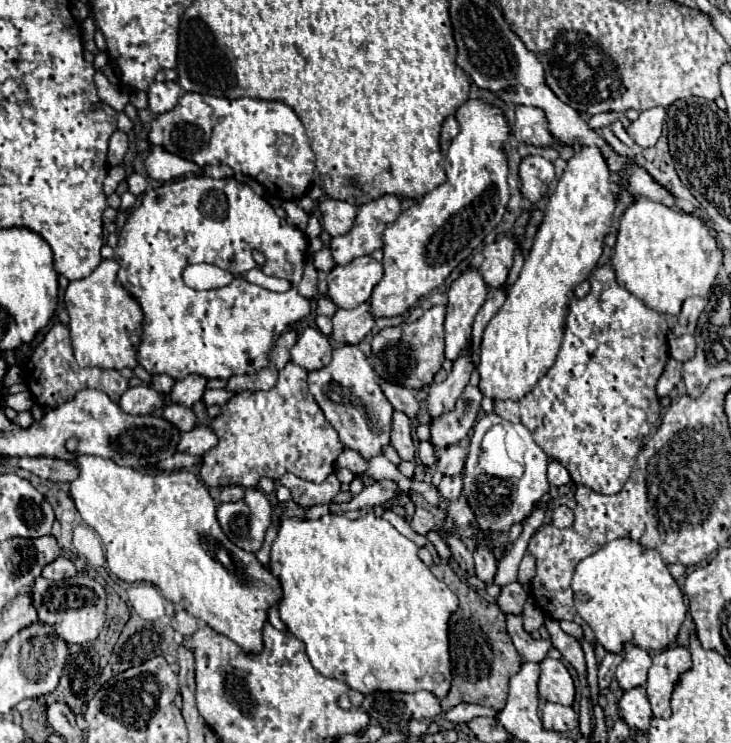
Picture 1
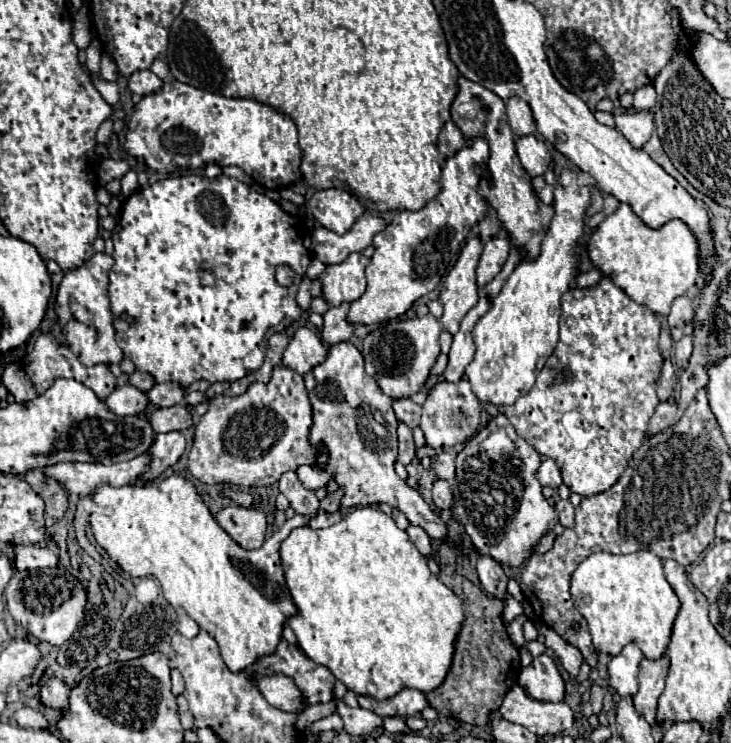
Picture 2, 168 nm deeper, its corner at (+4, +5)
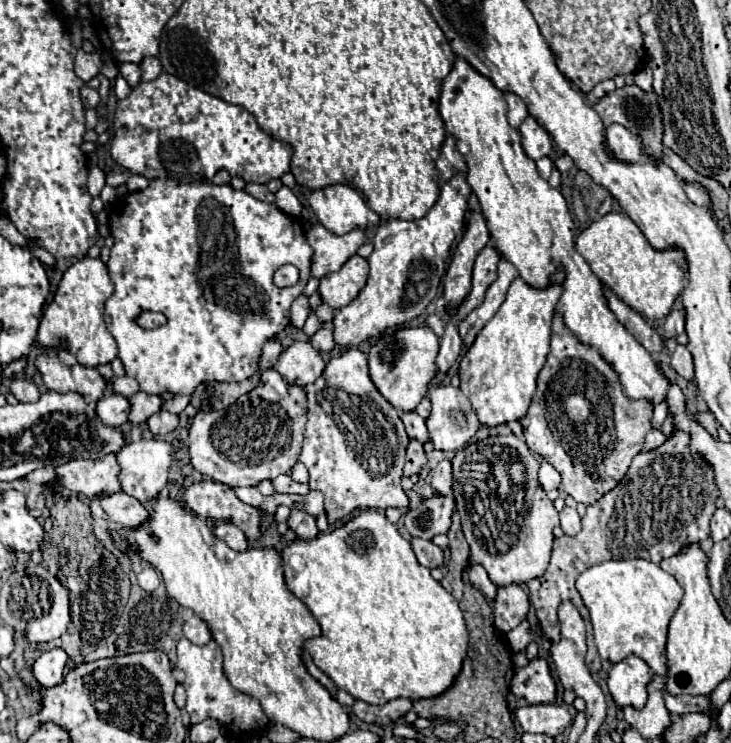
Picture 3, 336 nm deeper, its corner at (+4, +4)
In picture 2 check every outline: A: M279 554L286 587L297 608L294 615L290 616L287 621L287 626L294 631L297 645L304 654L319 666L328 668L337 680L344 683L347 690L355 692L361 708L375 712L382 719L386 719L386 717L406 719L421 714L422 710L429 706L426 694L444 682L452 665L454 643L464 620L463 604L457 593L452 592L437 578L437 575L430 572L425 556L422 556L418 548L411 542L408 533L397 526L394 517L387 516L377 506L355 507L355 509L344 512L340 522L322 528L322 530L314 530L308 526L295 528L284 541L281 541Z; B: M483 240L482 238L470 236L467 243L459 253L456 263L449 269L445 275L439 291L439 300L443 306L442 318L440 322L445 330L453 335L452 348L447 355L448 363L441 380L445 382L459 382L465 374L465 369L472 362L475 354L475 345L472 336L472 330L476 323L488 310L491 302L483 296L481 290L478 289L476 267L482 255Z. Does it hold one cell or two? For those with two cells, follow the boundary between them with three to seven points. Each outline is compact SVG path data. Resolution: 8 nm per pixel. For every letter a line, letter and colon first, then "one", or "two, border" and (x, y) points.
A: two, border (358, 695), (369, 695), (380, 700), (392, 696), (407, 686), (415, 687), (425, 695)
B: two, border (480, 292), (477, 302), (461, 318), (458, 329), (452, 334)

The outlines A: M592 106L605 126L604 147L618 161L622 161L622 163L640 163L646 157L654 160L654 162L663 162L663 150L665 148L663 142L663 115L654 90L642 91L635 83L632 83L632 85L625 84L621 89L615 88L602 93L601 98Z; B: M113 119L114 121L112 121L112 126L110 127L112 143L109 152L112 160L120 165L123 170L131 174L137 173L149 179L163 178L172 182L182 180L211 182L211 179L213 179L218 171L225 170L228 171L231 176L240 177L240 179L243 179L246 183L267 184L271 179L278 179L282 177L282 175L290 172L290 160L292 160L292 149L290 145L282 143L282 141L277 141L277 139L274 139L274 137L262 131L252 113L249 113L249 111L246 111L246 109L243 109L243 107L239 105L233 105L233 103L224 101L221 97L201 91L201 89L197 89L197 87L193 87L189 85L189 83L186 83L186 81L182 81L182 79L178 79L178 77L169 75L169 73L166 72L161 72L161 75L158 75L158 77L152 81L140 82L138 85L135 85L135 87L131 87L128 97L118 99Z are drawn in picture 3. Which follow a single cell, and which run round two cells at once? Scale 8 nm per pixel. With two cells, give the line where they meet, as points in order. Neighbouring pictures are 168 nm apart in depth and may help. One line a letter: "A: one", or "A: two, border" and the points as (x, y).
A: two, border (605, 128), (612, 123), (622, 124), (640, 142), (644, 157)
B: one

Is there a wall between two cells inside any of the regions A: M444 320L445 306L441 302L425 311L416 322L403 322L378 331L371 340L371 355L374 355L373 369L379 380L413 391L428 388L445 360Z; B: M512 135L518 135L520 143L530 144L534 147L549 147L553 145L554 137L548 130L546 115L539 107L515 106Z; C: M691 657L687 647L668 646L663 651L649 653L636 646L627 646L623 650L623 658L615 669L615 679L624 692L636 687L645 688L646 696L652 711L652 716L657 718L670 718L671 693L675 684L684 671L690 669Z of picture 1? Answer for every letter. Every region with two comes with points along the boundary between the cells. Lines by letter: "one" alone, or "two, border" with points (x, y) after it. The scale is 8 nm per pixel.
A: one
B: one
C: two, border (651, 653), (650, 664), (646, 671), (645, 687)

